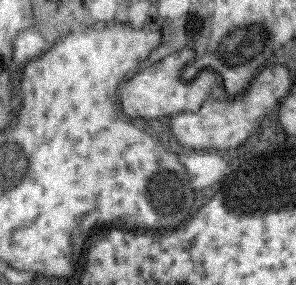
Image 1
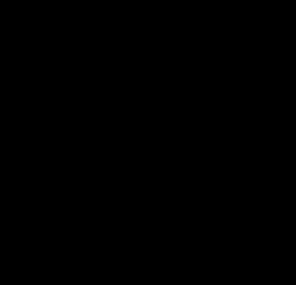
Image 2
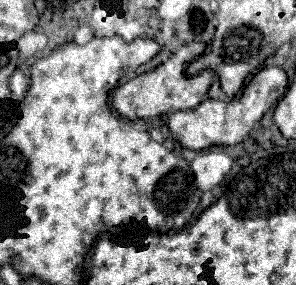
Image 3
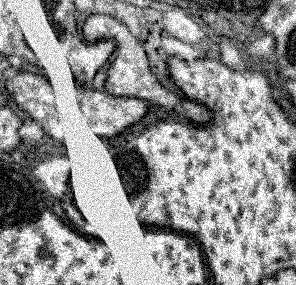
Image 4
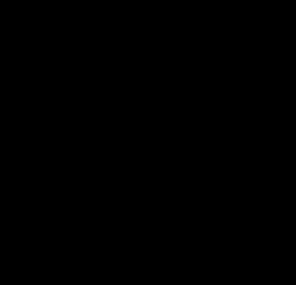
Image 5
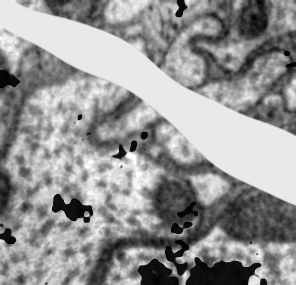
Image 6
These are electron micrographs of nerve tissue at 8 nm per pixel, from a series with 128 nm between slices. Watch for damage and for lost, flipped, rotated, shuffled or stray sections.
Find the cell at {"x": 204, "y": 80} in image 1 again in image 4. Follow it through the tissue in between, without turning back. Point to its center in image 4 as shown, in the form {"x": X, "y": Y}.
{"x": 128, "y": 77}

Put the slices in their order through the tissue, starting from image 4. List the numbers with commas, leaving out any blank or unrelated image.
4, 6, 3, 1

